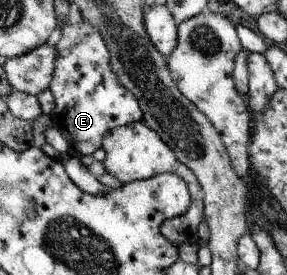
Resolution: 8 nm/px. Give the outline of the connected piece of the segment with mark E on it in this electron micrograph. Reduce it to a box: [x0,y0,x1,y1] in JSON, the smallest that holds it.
[49,18,144,156]

